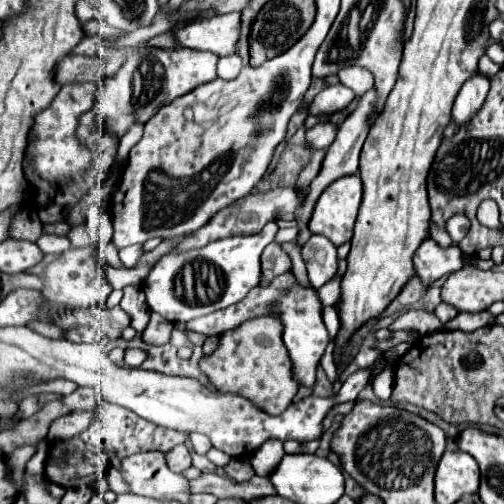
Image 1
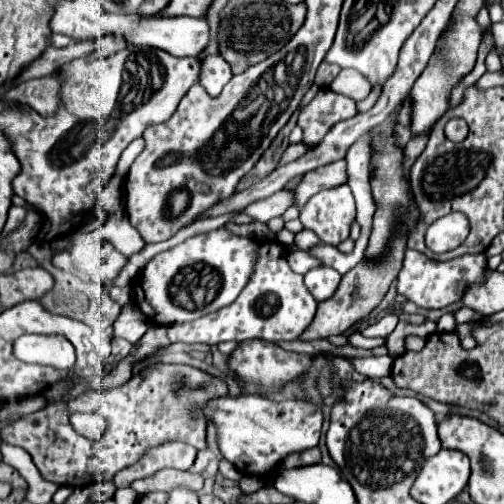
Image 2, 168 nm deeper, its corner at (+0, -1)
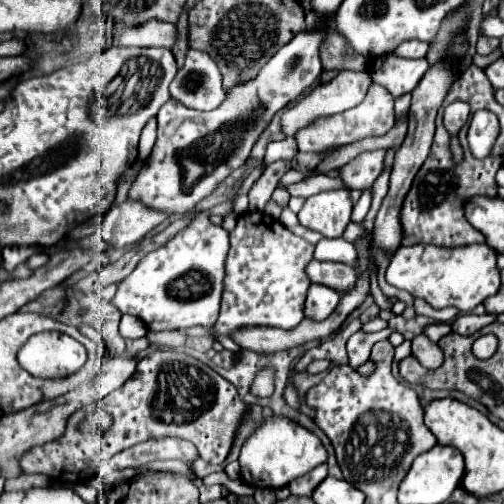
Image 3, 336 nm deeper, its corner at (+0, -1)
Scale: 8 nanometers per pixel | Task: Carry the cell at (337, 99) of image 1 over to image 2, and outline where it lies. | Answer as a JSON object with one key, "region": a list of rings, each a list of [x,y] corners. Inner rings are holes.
{"region":[[[320,89],[318,95],[300,111],[298,125],[304,129],[302,141],[318,145],[328,133],[330,125],[356,115],[356,105],[350,97],[342,97],[330,89]]]}

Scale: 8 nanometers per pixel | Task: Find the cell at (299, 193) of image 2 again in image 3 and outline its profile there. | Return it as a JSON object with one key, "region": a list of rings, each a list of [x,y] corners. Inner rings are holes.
{"region":[[[388,149],[360,153],[348,165],[340,167],[340,177],[348,185],[348,189],[370,189],[386,167],[384,163],[386,153]]]}

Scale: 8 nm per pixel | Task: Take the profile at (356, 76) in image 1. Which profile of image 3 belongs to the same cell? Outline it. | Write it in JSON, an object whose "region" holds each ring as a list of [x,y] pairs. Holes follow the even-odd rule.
{"region":[[[340,71],[332,81],[328,81],[328,83],[318,83],[308,95],[304,95],[304,97],[302,97],[300,101],[296,101],[292,107],[284,109],[282,119],[280,119],[282,133],[288,135],[288,137],[290,137],[290,135],[296,135],[298,129],[304,129],[304,127],[312,125],[312,123],[314,123],[316,119],[320,119],[320,117],[330,117],[330,115],[342,113],[342,111],[346,111],[346,109],[358,105],[358,103],[364,99],[364,95],[366,95],[370,83],[372,83],[372,77],[370,77],[370,73],[366,73],[366,71],[364,71],[364,73]]]}

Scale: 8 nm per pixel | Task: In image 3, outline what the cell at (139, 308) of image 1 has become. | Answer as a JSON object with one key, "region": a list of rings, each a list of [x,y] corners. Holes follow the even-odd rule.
{"region":[[[124,315],[122,321],[120,321],[120,333],[126,339],[140,339],[148,333],[148,329],[140,319],[136,319],[132,315]]]}

